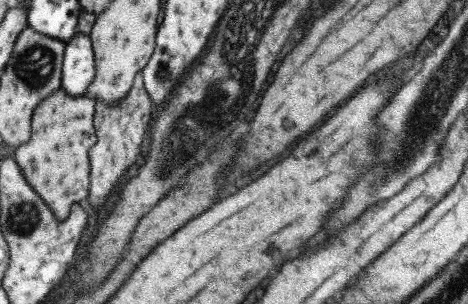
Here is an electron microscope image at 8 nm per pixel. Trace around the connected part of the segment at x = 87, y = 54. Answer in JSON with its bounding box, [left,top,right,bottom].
[60,32,94,97]

